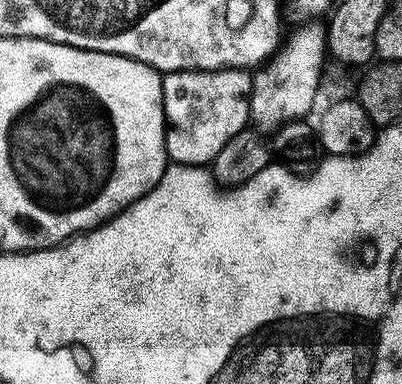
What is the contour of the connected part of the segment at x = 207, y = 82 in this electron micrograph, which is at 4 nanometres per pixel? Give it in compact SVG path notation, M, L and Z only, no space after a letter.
M238 67L217 71L169 71L164 81L164 144L173 163L208 165L223 146L247 128L252 113L252 75Z

